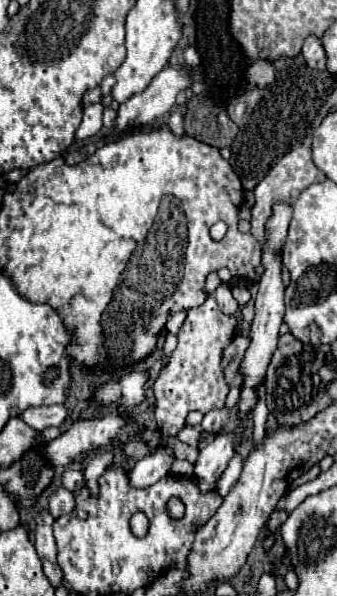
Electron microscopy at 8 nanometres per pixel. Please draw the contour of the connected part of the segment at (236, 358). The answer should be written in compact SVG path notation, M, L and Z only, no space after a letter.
M236 335L232 339L232 343L226 347L224 351L224 359L222 359L222 367L224 367L224 375L226 375L226 381L232 389L240 389L240 383L242 383L242 371L240 371L240 363L242 363L242 357L246 355L246 349L250 345L250 337L242 337L242 335Z

